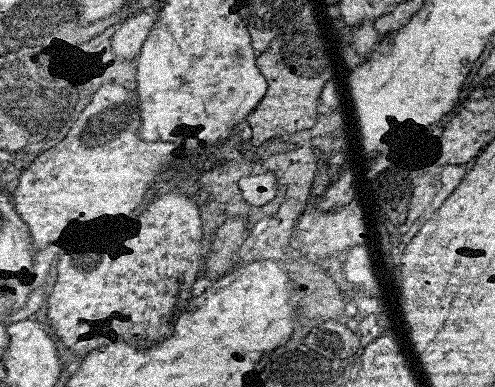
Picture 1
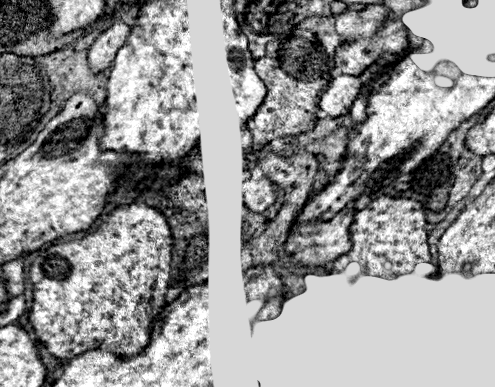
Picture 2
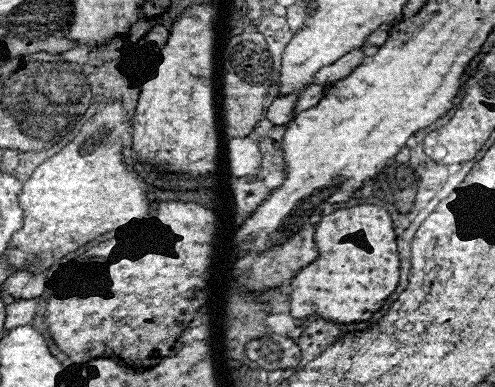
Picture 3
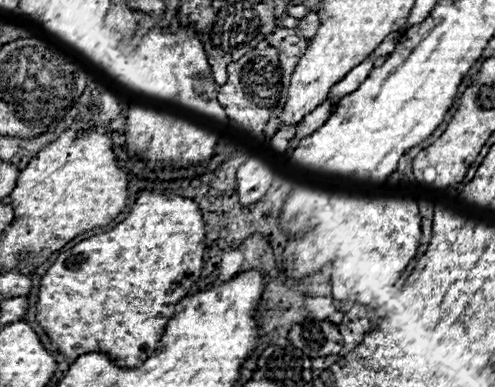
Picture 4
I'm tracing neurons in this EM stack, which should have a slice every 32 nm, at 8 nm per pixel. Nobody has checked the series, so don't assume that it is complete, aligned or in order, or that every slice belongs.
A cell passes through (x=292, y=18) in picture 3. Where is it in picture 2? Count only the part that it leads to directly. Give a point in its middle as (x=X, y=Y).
(x=352, y=25)

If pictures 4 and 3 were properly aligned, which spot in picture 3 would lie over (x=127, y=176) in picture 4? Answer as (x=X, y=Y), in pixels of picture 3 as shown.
(x=139, y=187)

